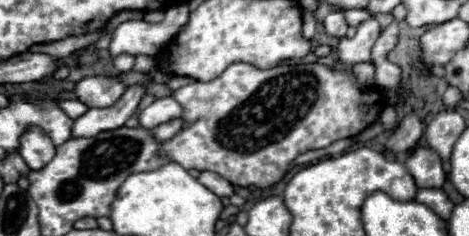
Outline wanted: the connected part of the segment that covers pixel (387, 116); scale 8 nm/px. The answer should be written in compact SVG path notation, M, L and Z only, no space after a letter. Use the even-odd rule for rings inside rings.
M385 106L380 114L379 120L383 124L386 131L391 131L394 129L398 123L394 106Z

